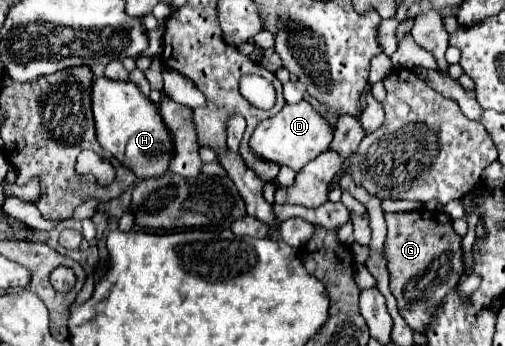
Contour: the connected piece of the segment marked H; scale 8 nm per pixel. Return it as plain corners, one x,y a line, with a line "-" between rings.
95,77
91,85
91,101
97,141
105,151
115,155
141,179
159,177
167,171
169,161
173,157
171,135
155,105
139,91
135,83

